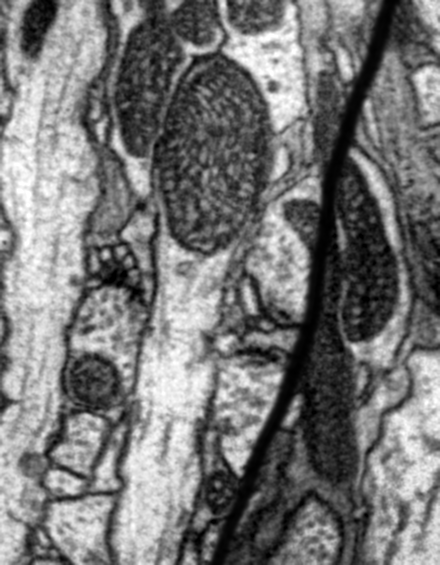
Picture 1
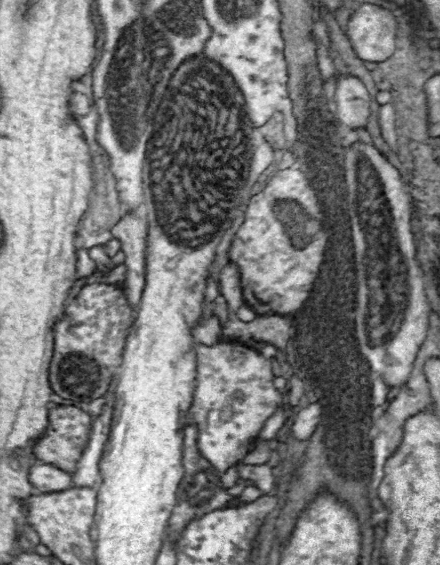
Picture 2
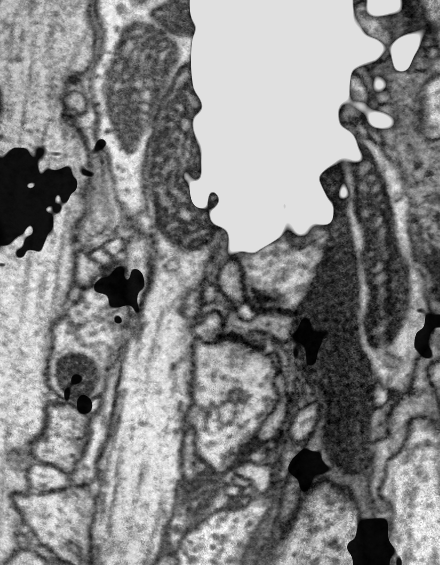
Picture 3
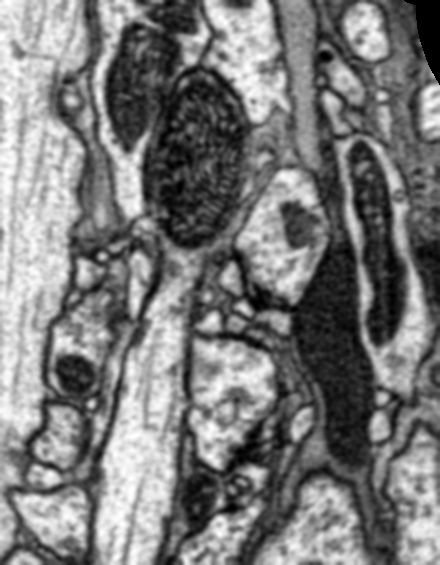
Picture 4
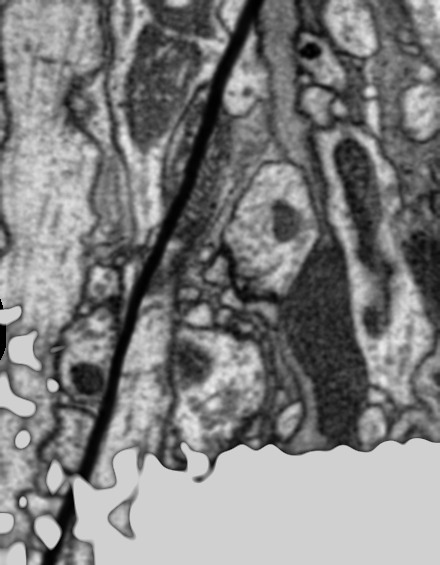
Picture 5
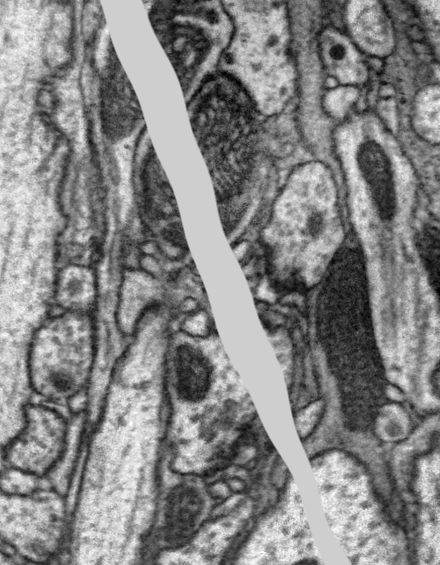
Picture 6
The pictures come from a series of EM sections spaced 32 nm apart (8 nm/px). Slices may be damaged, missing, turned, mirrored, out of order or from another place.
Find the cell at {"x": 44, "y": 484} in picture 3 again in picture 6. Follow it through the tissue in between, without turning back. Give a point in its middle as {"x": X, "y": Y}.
{"x": 14, "y": 482}

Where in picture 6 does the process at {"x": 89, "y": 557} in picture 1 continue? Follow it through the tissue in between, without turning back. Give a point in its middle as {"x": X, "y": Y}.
{"x": 34, "y": 524}

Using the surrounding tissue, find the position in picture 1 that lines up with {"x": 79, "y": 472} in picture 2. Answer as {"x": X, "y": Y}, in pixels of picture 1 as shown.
{"x": 93, "y": 477}

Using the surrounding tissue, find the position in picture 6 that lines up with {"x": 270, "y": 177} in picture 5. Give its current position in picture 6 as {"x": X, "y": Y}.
{"x": 302, "y": 175}

